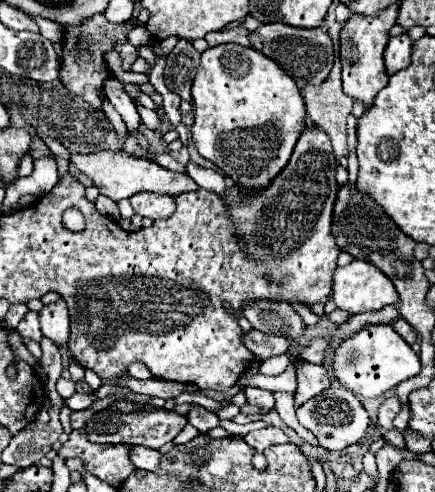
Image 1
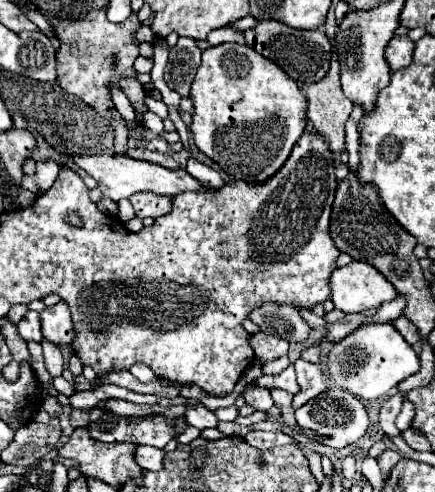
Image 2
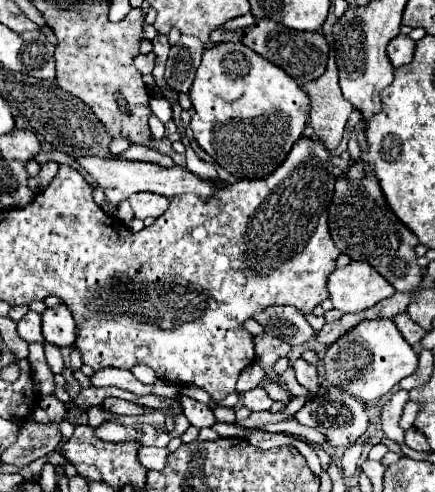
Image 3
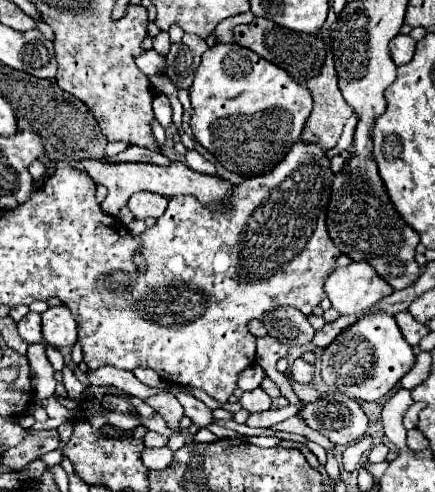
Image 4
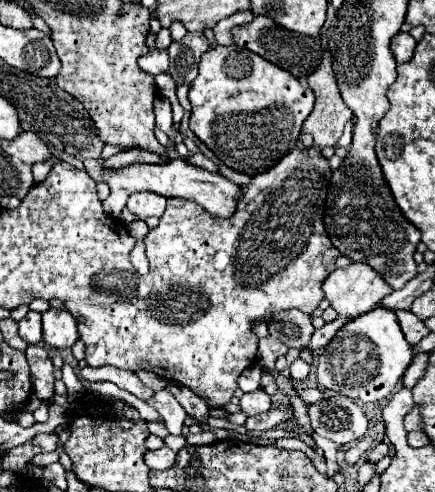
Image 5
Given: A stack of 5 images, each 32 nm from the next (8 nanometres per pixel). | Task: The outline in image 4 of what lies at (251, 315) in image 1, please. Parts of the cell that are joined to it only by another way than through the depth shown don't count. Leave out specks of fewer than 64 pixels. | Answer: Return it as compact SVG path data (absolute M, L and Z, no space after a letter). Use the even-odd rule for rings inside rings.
M278 308L262 318L268 334L278 338L288 346L302 346L308 344L314 336L314 328L308 322L308 316L294 308Z

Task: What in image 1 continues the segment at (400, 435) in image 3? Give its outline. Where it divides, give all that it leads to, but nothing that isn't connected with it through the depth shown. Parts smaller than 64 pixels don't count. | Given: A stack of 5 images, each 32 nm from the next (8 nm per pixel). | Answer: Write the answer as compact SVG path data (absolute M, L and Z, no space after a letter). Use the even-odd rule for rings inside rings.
M392 396L392 398L384 400L384 404L378 410L378 424L386 430L394 430L392 422L394 422L398 412L400 412L400 398L398 396Z

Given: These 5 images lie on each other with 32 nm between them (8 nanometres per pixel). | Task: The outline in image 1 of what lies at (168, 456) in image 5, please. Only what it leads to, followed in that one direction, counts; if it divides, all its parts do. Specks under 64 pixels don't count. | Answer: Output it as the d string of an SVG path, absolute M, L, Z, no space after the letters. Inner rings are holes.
M134 446L130 456L132 456L132 462L136 464L136 468L142 468L142 470L158 470L160 468L162 454L154 448L146 448L146 446L136 448Z

